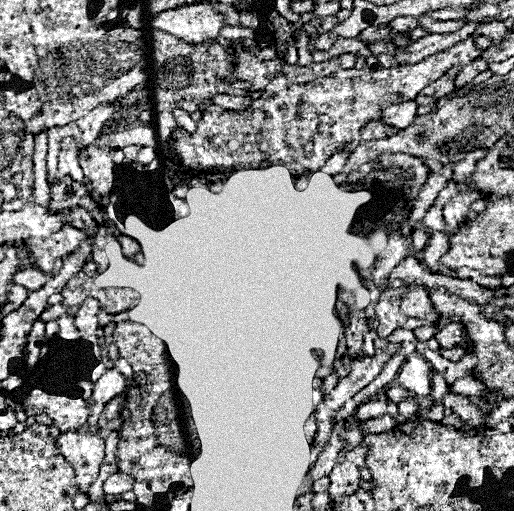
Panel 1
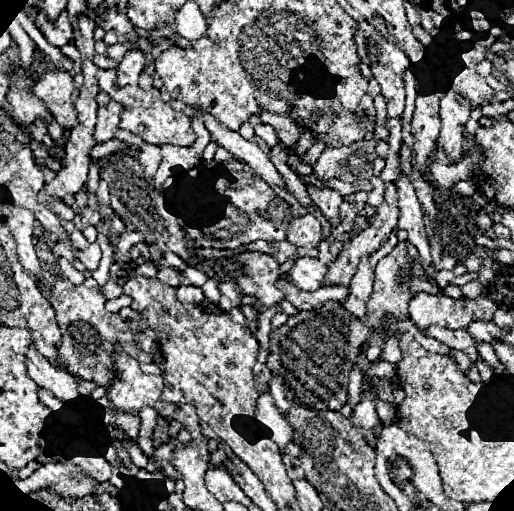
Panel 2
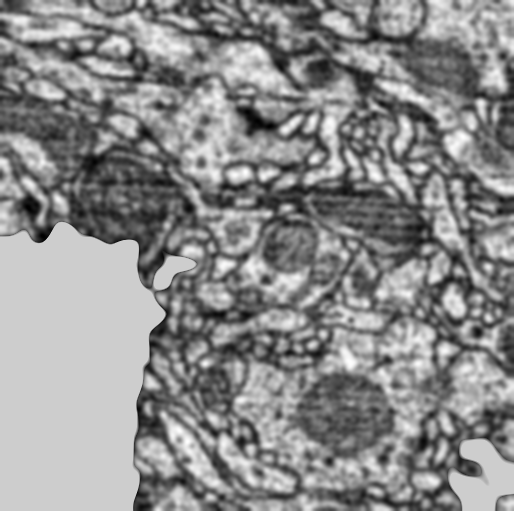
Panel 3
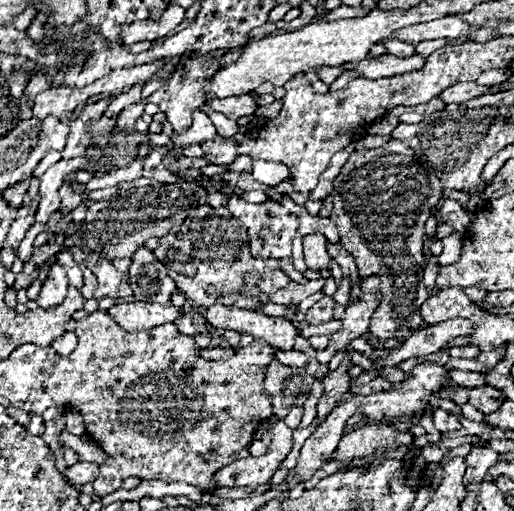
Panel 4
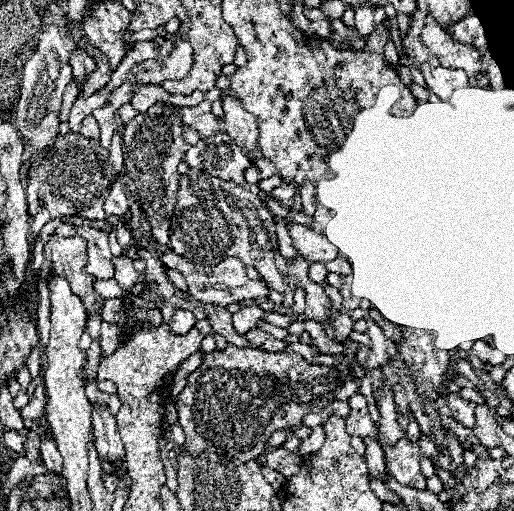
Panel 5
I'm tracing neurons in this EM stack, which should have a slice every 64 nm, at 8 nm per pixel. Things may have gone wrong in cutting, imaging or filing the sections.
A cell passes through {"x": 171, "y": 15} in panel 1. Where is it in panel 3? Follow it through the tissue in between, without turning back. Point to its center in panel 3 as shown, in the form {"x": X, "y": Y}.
{"x": 335, "y": 21}

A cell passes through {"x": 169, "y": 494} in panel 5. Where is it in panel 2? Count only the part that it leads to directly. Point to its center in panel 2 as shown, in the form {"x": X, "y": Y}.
{"x": 309, "y": 501}

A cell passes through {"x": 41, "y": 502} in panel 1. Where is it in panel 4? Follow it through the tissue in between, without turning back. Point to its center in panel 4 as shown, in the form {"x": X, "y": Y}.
{"x": 9, "y": 480}

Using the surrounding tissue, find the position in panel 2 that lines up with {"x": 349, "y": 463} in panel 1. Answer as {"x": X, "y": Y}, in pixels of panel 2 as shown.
{"x": 449, "y": 123}

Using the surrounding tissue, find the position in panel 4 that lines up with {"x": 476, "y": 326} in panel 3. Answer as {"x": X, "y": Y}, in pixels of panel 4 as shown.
{"x": 33, "y": 318}

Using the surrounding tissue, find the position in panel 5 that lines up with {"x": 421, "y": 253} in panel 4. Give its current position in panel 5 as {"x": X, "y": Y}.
{"x": 301, "y": 416}

